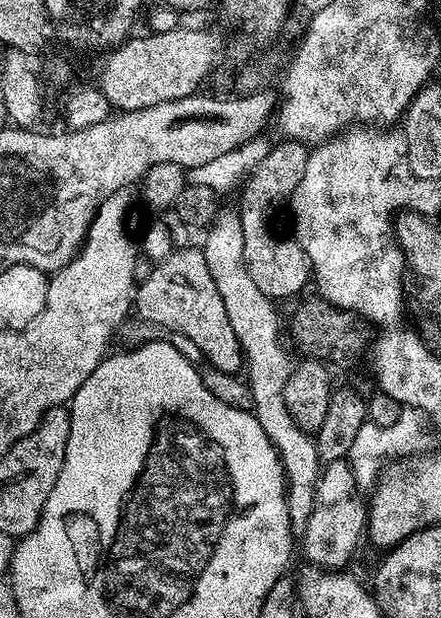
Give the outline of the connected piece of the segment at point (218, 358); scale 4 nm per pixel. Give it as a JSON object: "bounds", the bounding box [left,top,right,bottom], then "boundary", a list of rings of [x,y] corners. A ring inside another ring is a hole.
{"bounds":[135,247,243,375],"boundary":[[[189,247],[186,251],[174,250],[167,259],[160,260],[154,266],[152,273],[146,279],[140,280],[135,291],[135,315],[142,324],[152,325],[154,328],[165,327],[166,332],[184,333],[199,345],[202,360],[208,366],[228,375],[237,375],[243,367],[243,356],[239,337],[231,329],[231,321],[227,321],[227,309],[223,305],[223,297],[219,297],[219,289],[215,285],[215,277],[211,277],[211,269],[207,269],[204,250]]]}

